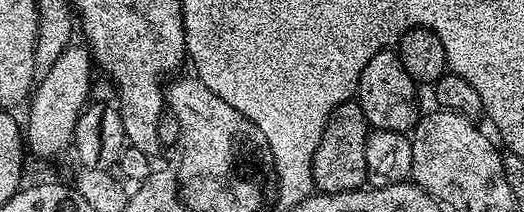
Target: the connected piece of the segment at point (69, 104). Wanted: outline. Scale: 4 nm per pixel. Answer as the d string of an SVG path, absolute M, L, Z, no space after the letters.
M66 71L66 75L46 73L41 83L28 103L30 120L24 123L24 143L31 156L54 159L71 150L76 123L91 102L92 85L86 82L86 75L78 75L78 71Z

